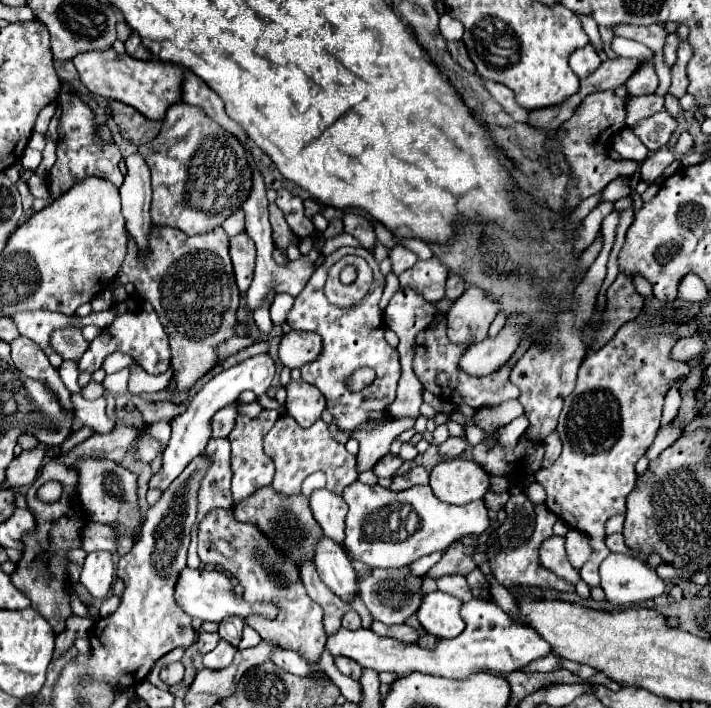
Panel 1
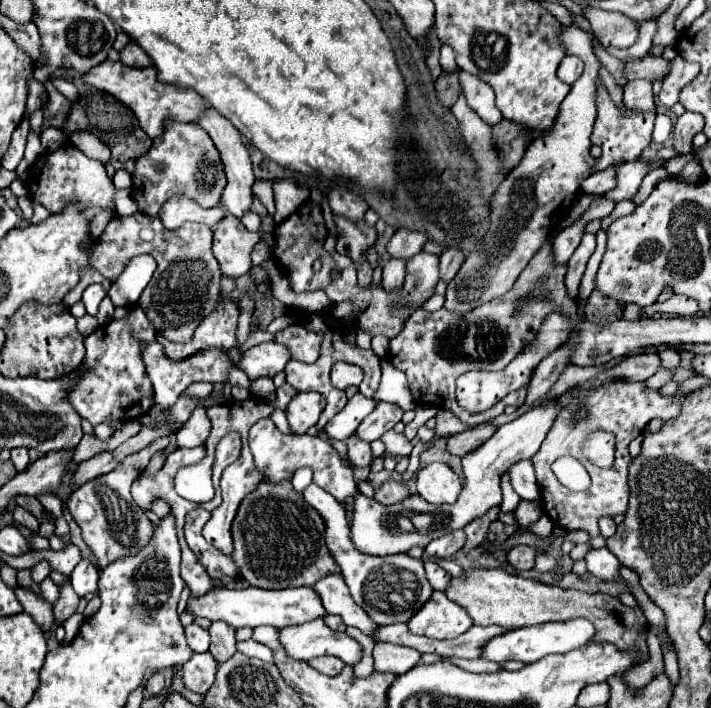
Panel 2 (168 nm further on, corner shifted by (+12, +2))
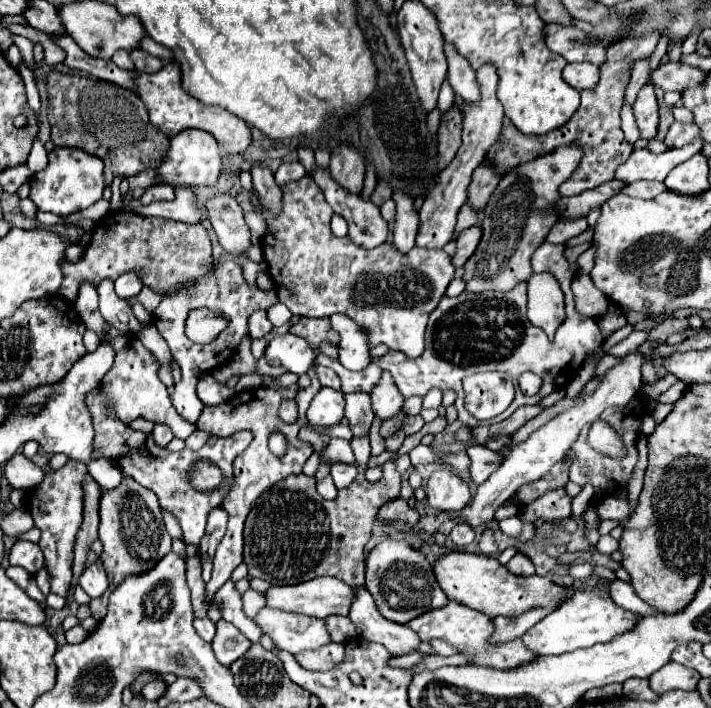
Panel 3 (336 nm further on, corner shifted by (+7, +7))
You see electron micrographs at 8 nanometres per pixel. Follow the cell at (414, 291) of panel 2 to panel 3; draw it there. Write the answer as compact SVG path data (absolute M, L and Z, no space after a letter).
M305 176L297 182L289 182L283 188L283 206L281 212L273 214L259 202L259 194L251 190L251 204L257 214L263 216L267 222L267 230L261 238L263 258L267 264L267 272L273 272L273 282L277 286L279 302L283 302L293 314L309 316L309 318L323 318L331 314L347 314L357 324L369 330L371 346L383 342L391 350L401 350L411 358L421 356L423 352L423 332L427 326L429 312L437 308L439 300L445 296L447 284L453 280L455 266L451 258L443 250L425 250L413 248L409 252L397 252L391 242L385 242L373 250L365 250L353 244L347 236L337 238L333 236L329 222L331 222L331 208L323 198L321 188L313 182L311 176Z

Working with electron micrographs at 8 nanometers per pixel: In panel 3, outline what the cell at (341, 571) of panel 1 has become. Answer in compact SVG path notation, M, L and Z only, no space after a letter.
M357 588L359 598L353 602L349 618L357 626L357 634L369 642L377 642L387 648L391 656L405 656L417 652L421 640L405 624L393 624L385 620L375 606L371 594L365 588Z

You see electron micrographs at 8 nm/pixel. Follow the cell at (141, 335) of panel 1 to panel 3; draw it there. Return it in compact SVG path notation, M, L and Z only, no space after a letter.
M133 334L115 338L115 340L109 340L109 342L115 346L117 354L115 354L115 362L113 362L111 370L103 376L101 390L111 398L115 416L125 424L131 424L135 418L145 418L145 420L151 420L151 422L165 424L165 426L171 428L173 436L181 438L181 440L185 440L193 430L197 430L195 424L189 424L187 420L183 420L177 414L177 410L173 408L171 398L167 394L167 386L159 380L157 358Z

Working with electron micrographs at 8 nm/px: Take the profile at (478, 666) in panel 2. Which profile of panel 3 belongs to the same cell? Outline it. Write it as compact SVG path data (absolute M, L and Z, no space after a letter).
M409 654L409 656L401 656L401 658L391 658L389 666L393 666L393 668L413 668L421 658L423 658L423 654Z

